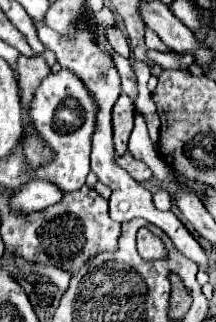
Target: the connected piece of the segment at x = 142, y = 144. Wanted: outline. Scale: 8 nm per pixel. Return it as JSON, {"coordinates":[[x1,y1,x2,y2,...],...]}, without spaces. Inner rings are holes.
{"coordinates":[[136,116,136,124,134,124,134,130,130,134,130,142,128,142,128,152,136,160,150,166,154,170,154,178,158,178,162,182,174,182,170,178,170,166,162,160,162,156,154,148,152,140,148,136,148,130,146,130,146,122,142,120,142,116]]}

